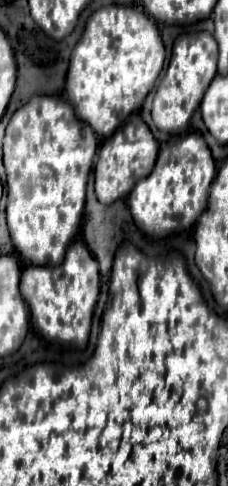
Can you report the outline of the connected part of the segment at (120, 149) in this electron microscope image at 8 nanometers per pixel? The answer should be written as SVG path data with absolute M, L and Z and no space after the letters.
M132 114L120 130L108 140L102 142L100 152L98 152L98 164L94 170L96 176L96 198L102 204L112 204L120 198L126 198L132 190L132 186L140 180L146 178L152 172L152 166L156 164L158 156L158 142L154 140L150 128L144 124L140 114Z

